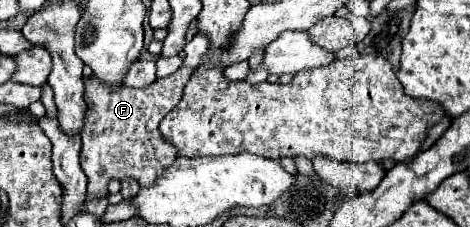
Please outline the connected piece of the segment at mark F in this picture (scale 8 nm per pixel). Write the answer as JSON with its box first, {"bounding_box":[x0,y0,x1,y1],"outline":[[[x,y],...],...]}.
{"bounding_box":[80,66,192,196],"outline":[[[180,66],[170,76],[158,78],[144,88],[104,86],[96,76],[84,76],[84,102],[88,106],[84,116],[82,154],[80,164],[88,176],[88,196],[106,192],[110,178],[136,178],[140,186],[150,186],[162,168],[176,160],[176,146],[172,146],[158,130],[162,116],[166,116],[182,98],[182,90],[192,76],[192,68]]]}

